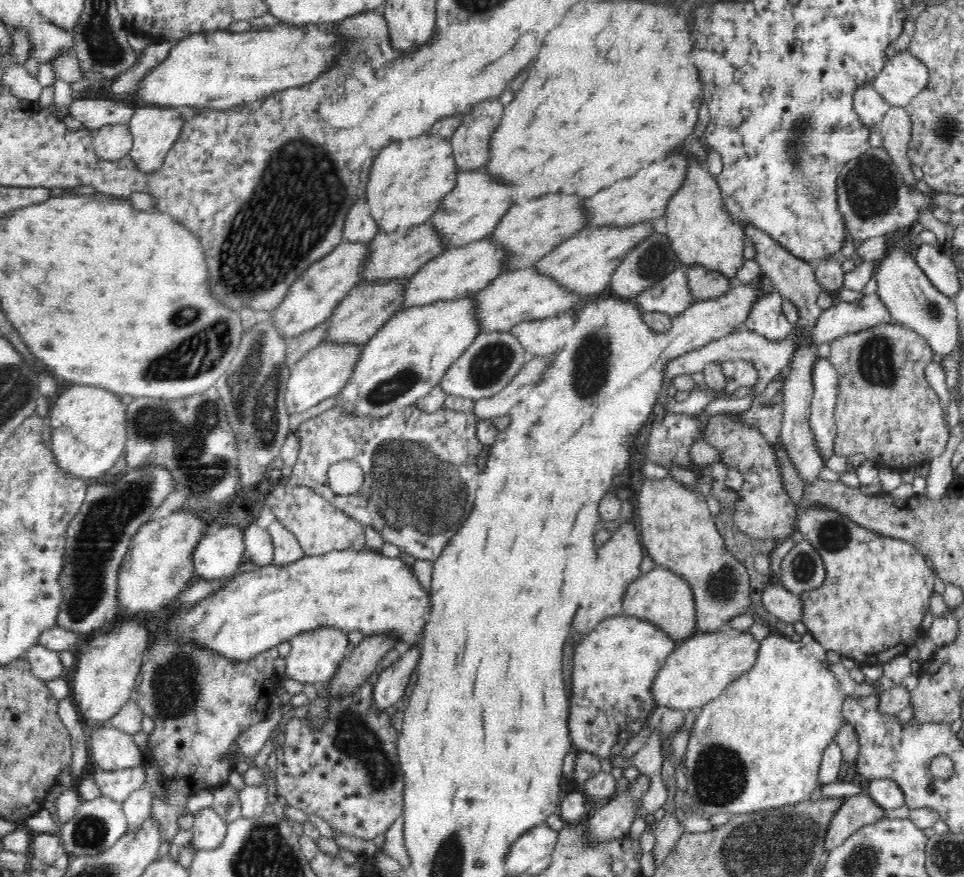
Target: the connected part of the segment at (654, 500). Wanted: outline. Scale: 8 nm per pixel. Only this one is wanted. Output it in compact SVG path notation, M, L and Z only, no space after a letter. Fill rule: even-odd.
M667 475L657 479L646 478L640 488L638 516L639 538L650 558L656 566L676 573L688 584L700 634L715 633L716 628L746 612L750 604L748 572L744 570L744 563L724 546L716 530L715 519L699 491Z

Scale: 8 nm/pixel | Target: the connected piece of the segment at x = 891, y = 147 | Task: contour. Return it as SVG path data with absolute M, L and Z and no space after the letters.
M891 106L877 127L884 138L883 148L888 152L898 170L904 176L906 184L916 184L911 163L908 160L908 150L912 138L912 124L905 107Z

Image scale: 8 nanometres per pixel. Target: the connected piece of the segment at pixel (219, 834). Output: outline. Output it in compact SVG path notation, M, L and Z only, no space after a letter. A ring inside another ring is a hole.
M214 807L200 809L195 815L190 842L195 850L213 849L222 844L227 833L226 822Z

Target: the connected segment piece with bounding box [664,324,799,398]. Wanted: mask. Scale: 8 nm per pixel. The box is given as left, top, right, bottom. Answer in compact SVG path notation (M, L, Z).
M742 324L735 334L719 338L718 341L712 341L710 344L704 345L698 350L682 354L682 356L676 356L674 360L668 360L666 366L664 366L664 382L668 382L671 378L674 379L680 374L691 375L695 372L703 372L703 368L712 361L722 363L726 360L747 360L754 365L758 375L753 388L753 394L757 398L764 392L766 385L772 378L778 376L784 368L788 367L789 356L792 355L798 337L797 334L793 334L792 330L782 341L768 341L758 333L749 332L748 328L745 328L745 325Z

